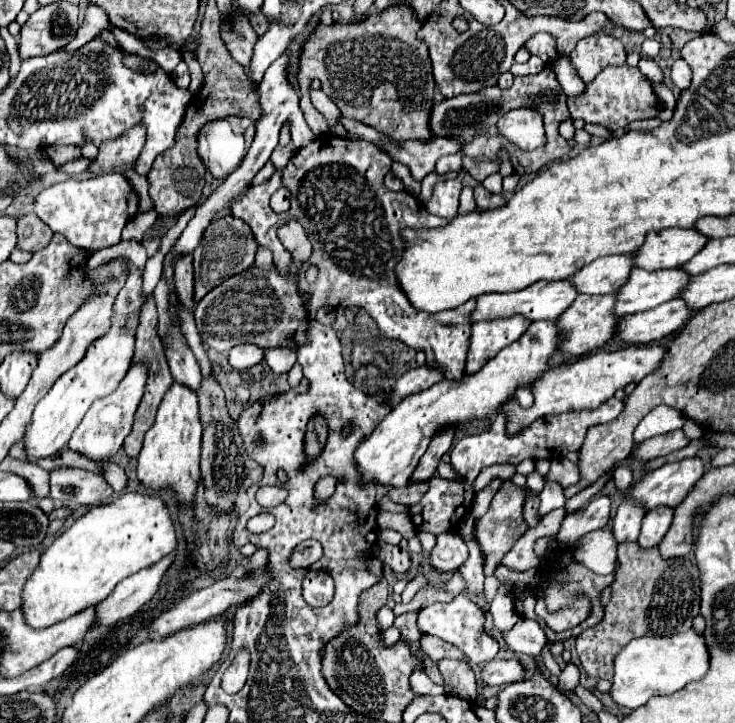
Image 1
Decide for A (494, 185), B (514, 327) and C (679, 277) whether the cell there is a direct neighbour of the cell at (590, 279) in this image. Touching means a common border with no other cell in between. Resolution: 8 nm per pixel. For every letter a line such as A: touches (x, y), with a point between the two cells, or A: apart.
A: apart
B: apart
C: touches (625, 280)

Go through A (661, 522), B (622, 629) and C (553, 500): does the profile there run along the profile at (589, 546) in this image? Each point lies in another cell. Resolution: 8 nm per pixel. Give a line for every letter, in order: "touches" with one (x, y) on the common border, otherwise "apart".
A: apart
B: touches (616, 560)
C: apart

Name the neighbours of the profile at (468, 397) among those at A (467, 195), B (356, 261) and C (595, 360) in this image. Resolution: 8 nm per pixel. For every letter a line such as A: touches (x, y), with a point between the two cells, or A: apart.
A: apart
B: touches (453, 380)
C: touches (539, 376)

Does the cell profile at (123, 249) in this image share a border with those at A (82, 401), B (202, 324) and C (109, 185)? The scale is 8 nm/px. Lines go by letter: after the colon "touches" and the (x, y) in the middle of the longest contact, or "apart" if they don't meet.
A: touches (135, 269)
B: apart
C: touches (108, 246)

